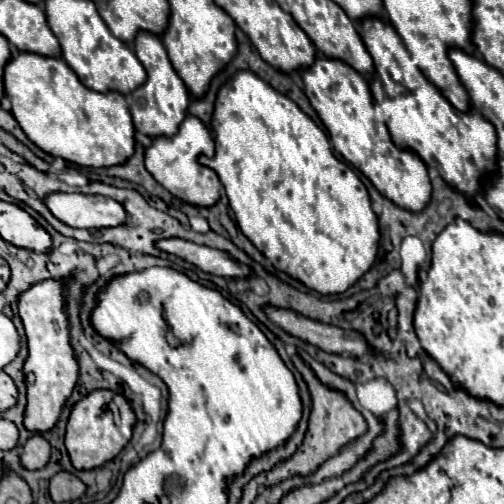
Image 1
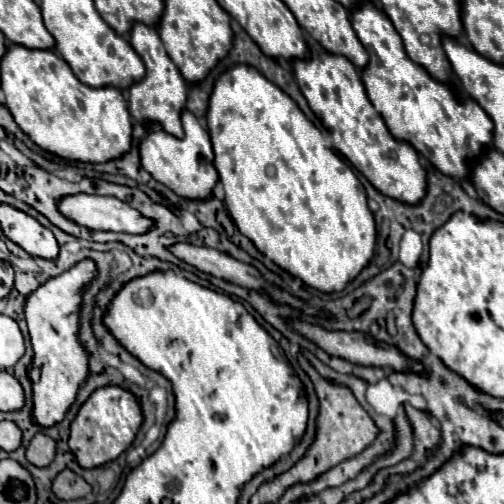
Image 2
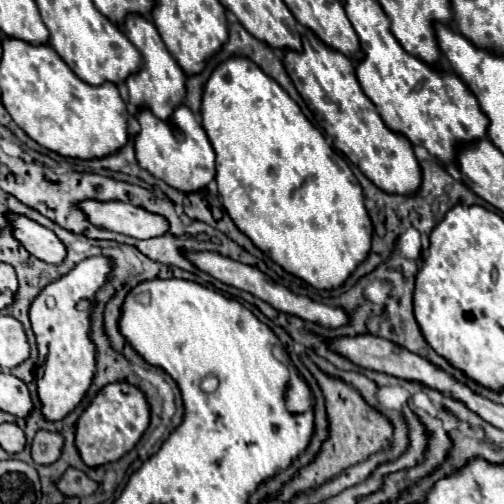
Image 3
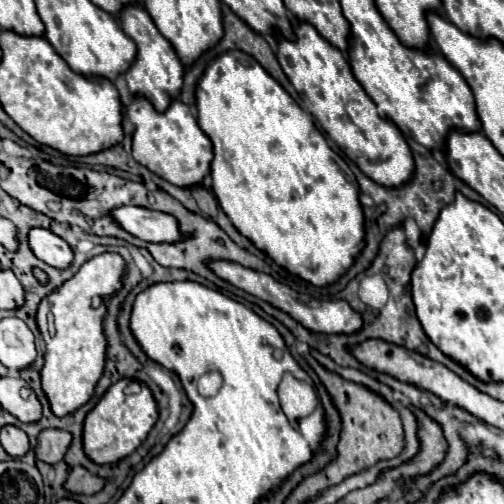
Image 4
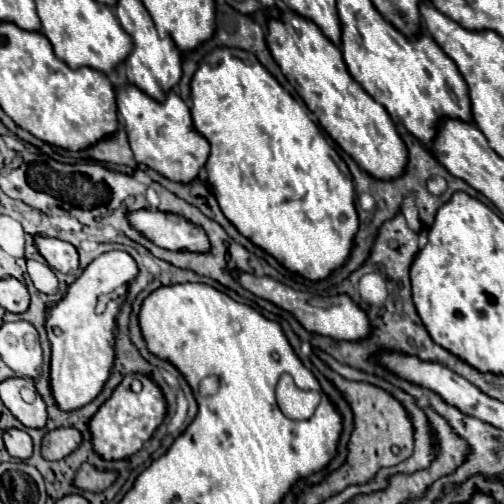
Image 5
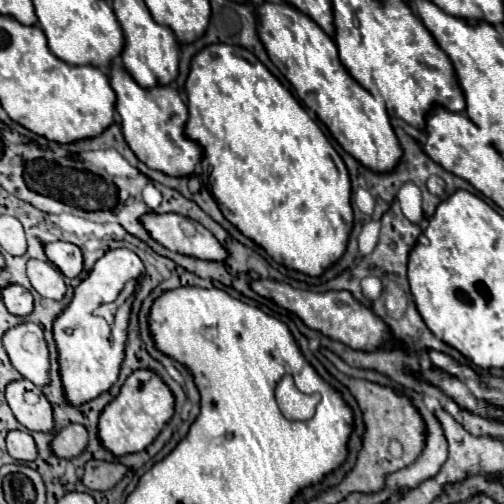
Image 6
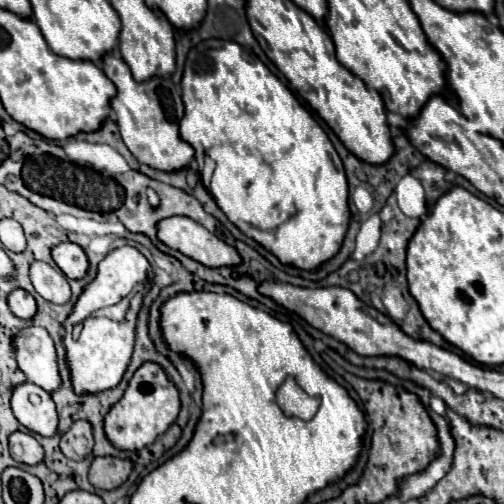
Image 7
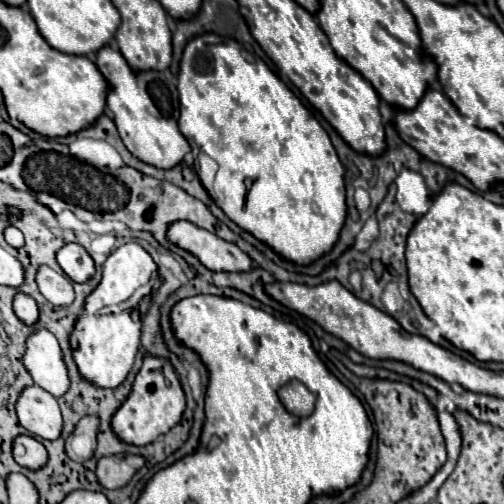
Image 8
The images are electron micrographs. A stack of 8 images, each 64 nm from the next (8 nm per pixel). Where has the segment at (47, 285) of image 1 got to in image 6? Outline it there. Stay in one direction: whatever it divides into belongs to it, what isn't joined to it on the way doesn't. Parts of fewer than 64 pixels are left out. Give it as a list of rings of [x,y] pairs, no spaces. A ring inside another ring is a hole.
[[[128,248],[108,250],[86,274],[86,278],[76,286],[72,302],[56,316],[52,324],[56,348],[58,348],[58,366],[62,376],[64,398],[68,404],[84,404],[102,392],[106,392],[116,380],[120,372],[120,364],[124,360],[124,346],[126,346],[126,324],[120,322],[120,328],[108,324],[104,318],[94,316],[94,310],[104,304],[112,302],[118,290],[124,288],[126,282],[138,280],[144,274],[142,260]]]

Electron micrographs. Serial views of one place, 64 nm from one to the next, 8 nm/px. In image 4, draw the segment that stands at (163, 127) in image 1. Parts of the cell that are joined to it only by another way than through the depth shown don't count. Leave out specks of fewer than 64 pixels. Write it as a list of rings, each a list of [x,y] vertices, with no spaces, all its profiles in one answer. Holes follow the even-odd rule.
[[[138,4],[126,6],[120,12],[120,24],[122,24],[122,30],[136,42],[136,48],[138,48],[136,60],[130,66],[130,70],[126,72],[126,82],[128,82],[130,94],[136,96],[136,92],[140,92],[140,96],[148,96],[148,100],[152,100],[152,106],[158,112],[164,112],[164,108],[168,108],[168,104],[180,96],[184,66],[178,60],[170,42],[158,32],[152,18],[148,16],[148,12],[142,6],[138,6]]]

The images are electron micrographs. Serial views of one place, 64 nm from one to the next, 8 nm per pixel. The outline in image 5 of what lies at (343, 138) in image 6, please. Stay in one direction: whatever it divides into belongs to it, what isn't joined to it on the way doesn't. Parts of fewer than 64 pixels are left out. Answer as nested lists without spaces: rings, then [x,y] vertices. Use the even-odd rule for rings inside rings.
[[[284,12],[280,20],[270,20],[266,40],[276,64],[328,136],[370,176],[378,180],[396,180],[408,164],[406,144],[384,106],[370,98],[350,76],[340,48],[334,46],[314,22],[294,12]]]

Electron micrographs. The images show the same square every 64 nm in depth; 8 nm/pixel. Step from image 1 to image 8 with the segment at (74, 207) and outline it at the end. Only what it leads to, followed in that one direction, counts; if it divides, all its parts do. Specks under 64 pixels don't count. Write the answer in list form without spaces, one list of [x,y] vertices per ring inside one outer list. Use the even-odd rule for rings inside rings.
[[[176,220],[176,224],[170,224],[166,236],[168,242],[194,254],[212,272],[250,270],[250,258],[236,244],[220,240],[216,234],[188,220]]]

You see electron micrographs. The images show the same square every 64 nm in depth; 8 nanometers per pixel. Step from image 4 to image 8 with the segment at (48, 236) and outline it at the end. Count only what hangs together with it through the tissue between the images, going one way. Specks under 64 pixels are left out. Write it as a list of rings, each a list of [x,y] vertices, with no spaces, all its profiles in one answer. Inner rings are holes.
[[[64,244],[56,252],[56,260],[72,282],[86,282],[94,274],[94,260],[80,244]]]

